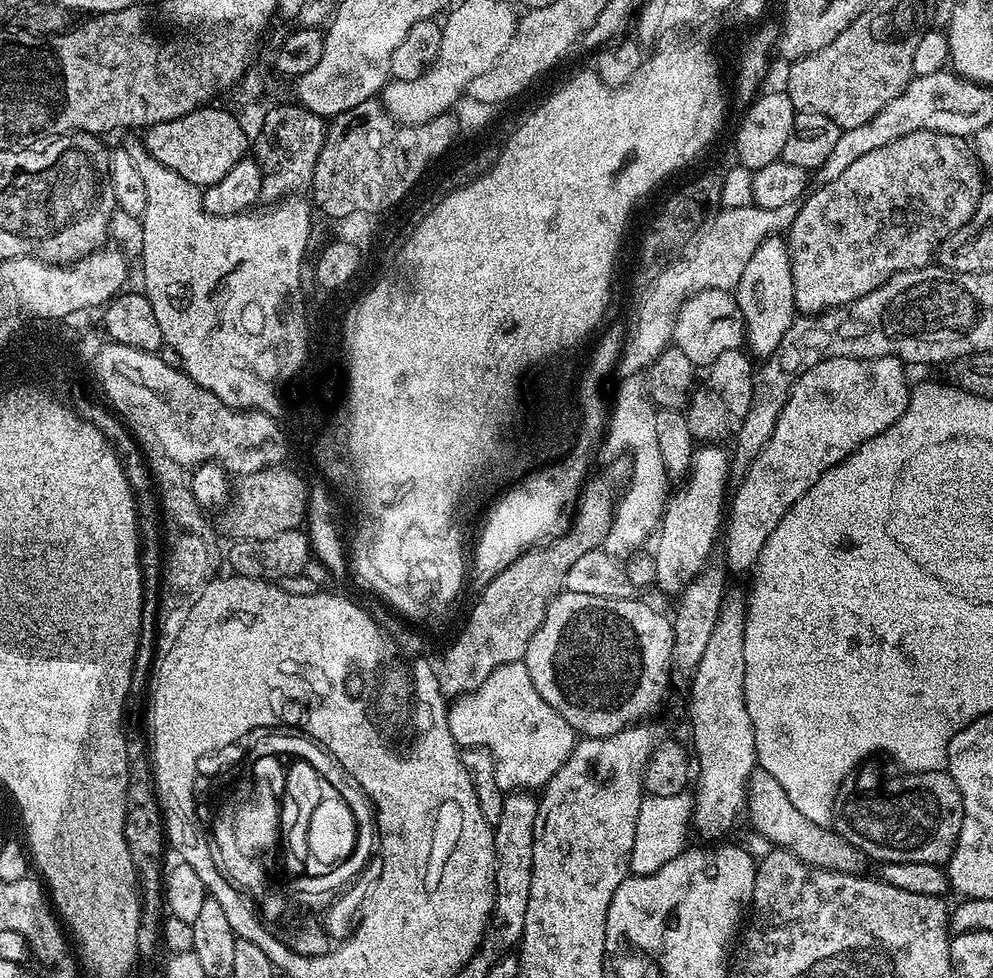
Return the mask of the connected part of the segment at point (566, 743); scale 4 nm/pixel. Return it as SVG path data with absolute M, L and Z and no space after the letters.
M523 662L498 666L472 692L455 697L447 710L448 729L461 749L467 750L475 744L488 748L496 785L502 790L539 789L563 767L578 743L577 733L534 690L534 682Z

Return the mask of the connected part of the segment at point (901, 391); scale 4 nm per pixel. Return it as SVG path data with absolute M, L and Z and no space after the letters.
M843 356L818 362L818 366L806 370L796 379L796 384L788 393L786 406L774 426L774 434L770 434L770 442L766 442L764 449L753 458L747 472L737 483L741 484L737 486L736 494L730 498L730 509L726 516L728 537L724 540L723 559L732 572L751 569L755 565L762 546L766 546L770 534L788 513L788 508L794 506L794 502L798 502L806 490L810 490L829 462L859 448L879 432L884 432L904 413L910 395L910 383L904 377L904 368L905 365L897 356L879 356L873 360L855 360Z

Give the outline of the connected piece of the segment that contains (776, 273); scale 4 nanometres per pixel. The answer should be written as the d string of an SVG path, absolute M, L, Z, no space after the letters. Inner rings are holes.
M783 235L767 236L754 250L742 278L737 282L734 295L738 314L744 320L744 335L747 347L752 347L753 357L767 358L778 346L782 334L790 330L798 313L794 302L792 267L788 262L788 246Z

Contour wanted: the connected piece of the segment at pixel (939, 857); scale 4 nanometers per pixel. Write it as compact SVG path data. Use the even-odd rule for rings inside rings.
M947 771L900 774L897 780L888 780L873 792L852 796L843 804L844 801L834 812L835 832L844 840L850 841L867 859L869 856L872 860L884 860L885 865L906 863L947 865L952 852L956 849L964 821L964 796Z

